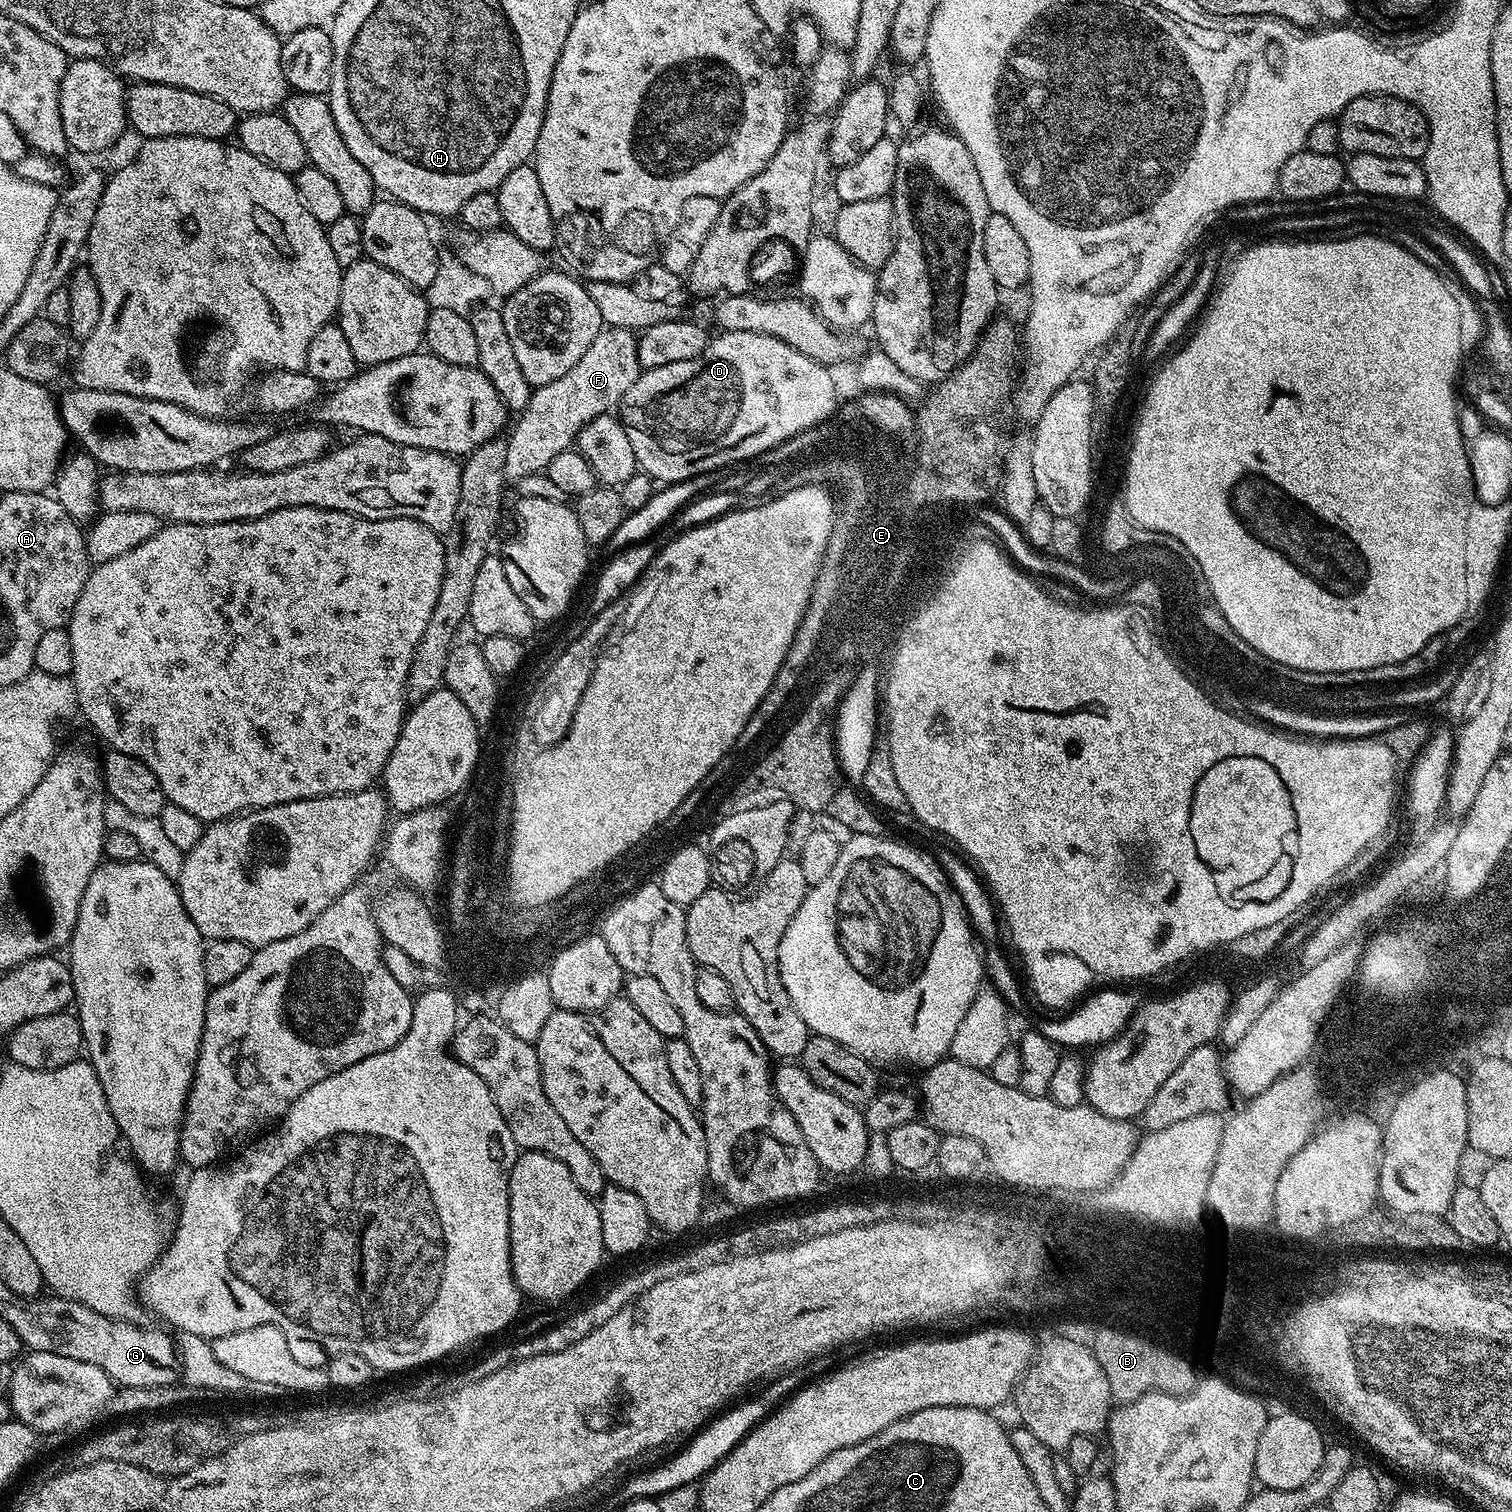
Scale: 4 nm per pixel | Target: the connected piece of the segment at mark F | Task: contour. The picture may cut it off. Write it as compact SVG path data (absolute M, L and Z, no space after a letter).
M626 328L601 329L597 338L590 344L585 354L560 378L546 386L533 389L530 402L518 414L519 420L512 434L507 437L506 465L503 467L504 478L507 483L515 484L524 477L539 474L547 469L550 461L555 455L569 451L575 440L585 428L596 417L607 415L619 407L619 402L625 396L626 390L630 388L640 376L642 371L637 360L636 341L637 335Z

